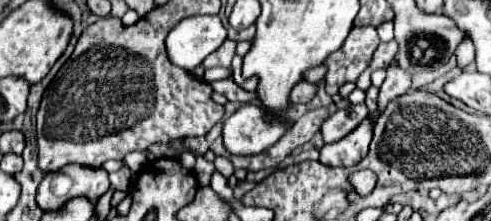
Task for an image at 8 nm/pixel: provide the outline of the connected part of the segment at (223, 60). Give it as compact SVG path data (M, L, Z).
M227 39L215 53L211 53L205 61L203 61L203 67L215 67L215 65L221 65L221 67L231 67L231 59L235 55L235 41L233 39Z

